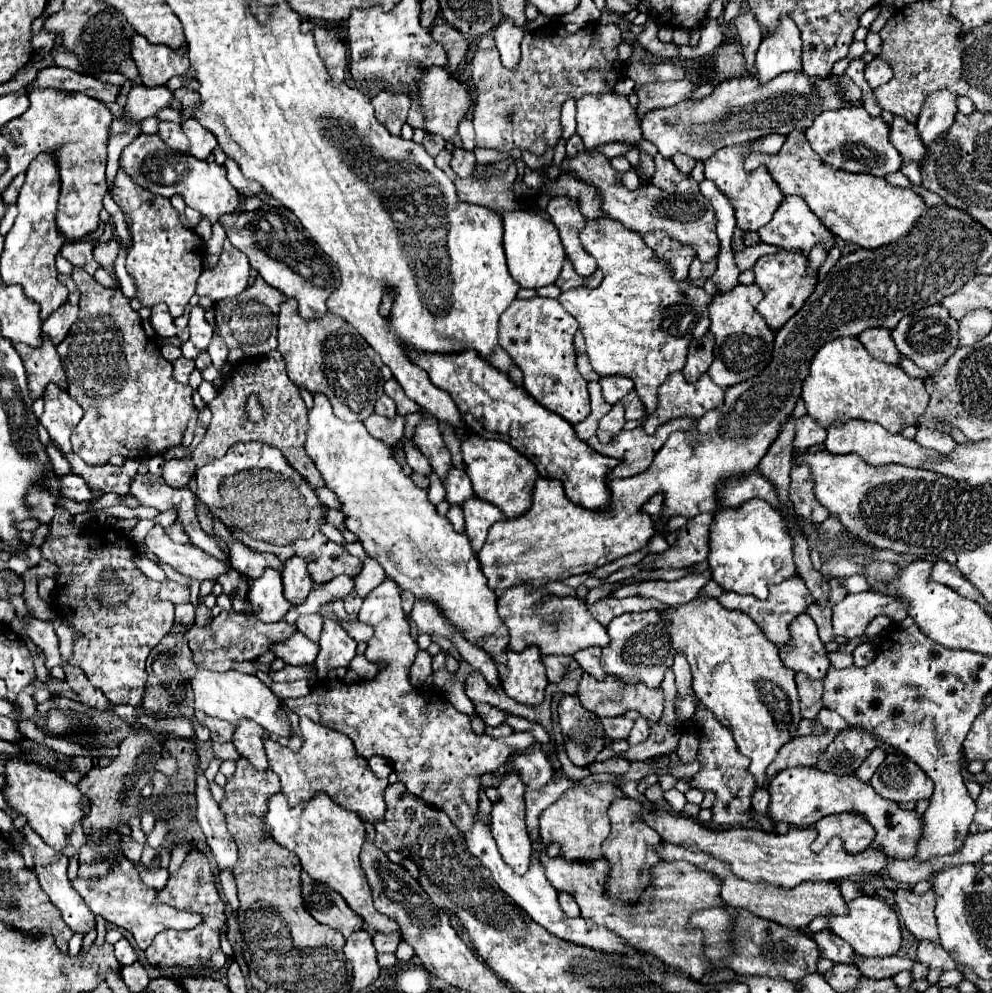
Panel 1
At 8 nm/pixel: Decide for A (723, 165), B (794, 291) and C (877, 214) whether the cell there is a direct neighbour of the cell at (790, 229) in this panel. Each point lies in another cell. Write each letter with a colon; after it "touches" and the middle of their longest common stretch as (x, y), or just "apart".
A: touches (773, 215)
B: touches (795, 250)
C: touches (813, 212)

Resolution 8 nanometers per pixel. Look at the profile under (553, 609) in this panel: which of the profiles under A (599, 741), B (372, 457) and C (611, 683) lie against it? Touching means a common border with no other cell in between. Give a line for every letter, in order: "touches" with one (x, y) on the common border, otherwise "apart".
A: apart
B: touches (502, 621)
C: apart

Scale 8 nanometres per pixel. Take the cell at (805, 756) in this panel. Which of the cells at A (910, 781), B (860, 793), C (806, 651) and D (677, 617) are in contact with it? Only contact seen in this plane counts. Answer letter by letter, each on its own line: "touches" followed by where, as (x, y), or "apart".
A: apart
B: touches (789, 768)
C: apart
D: touches (775, 756)

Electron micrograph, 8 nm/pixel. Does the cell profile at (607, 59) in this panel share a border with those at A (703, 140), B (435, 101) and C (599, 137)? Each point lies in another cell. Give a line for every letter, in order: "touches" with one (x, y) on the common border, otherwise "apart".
A: apart
B: touches (472, 96)
C: touches (594, 93)

